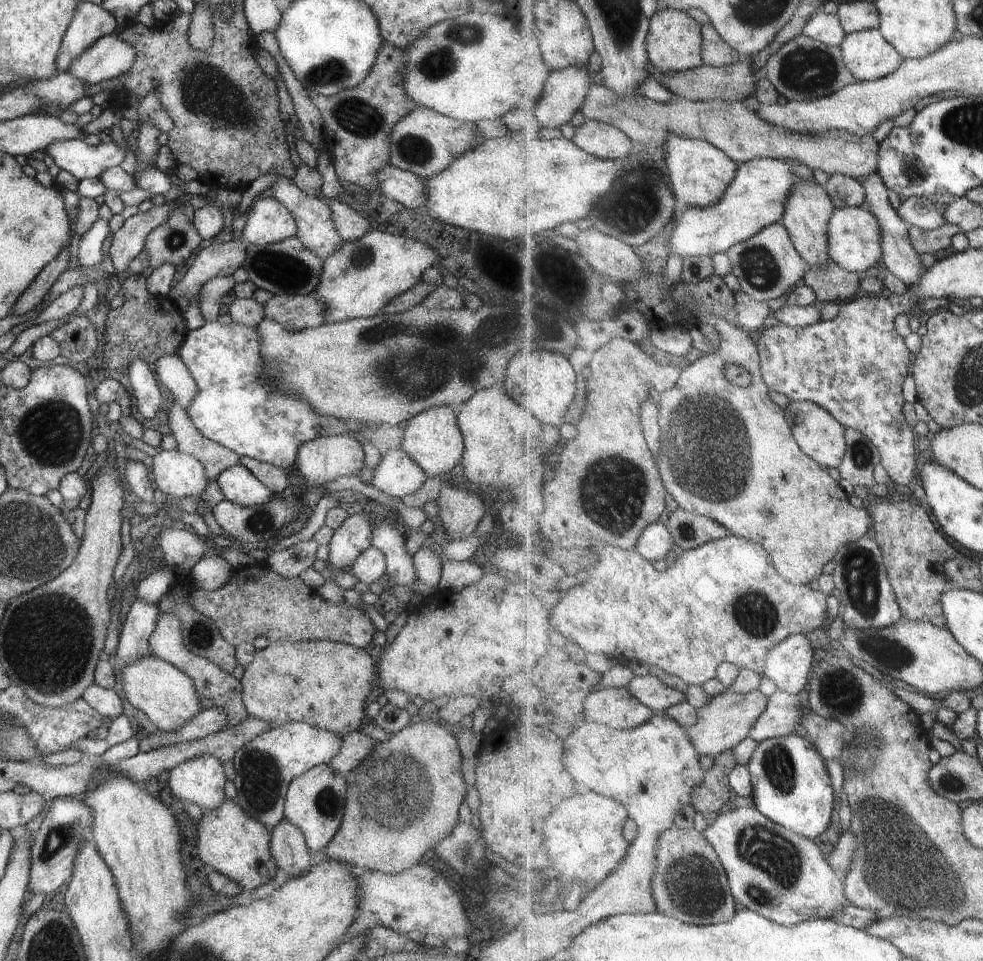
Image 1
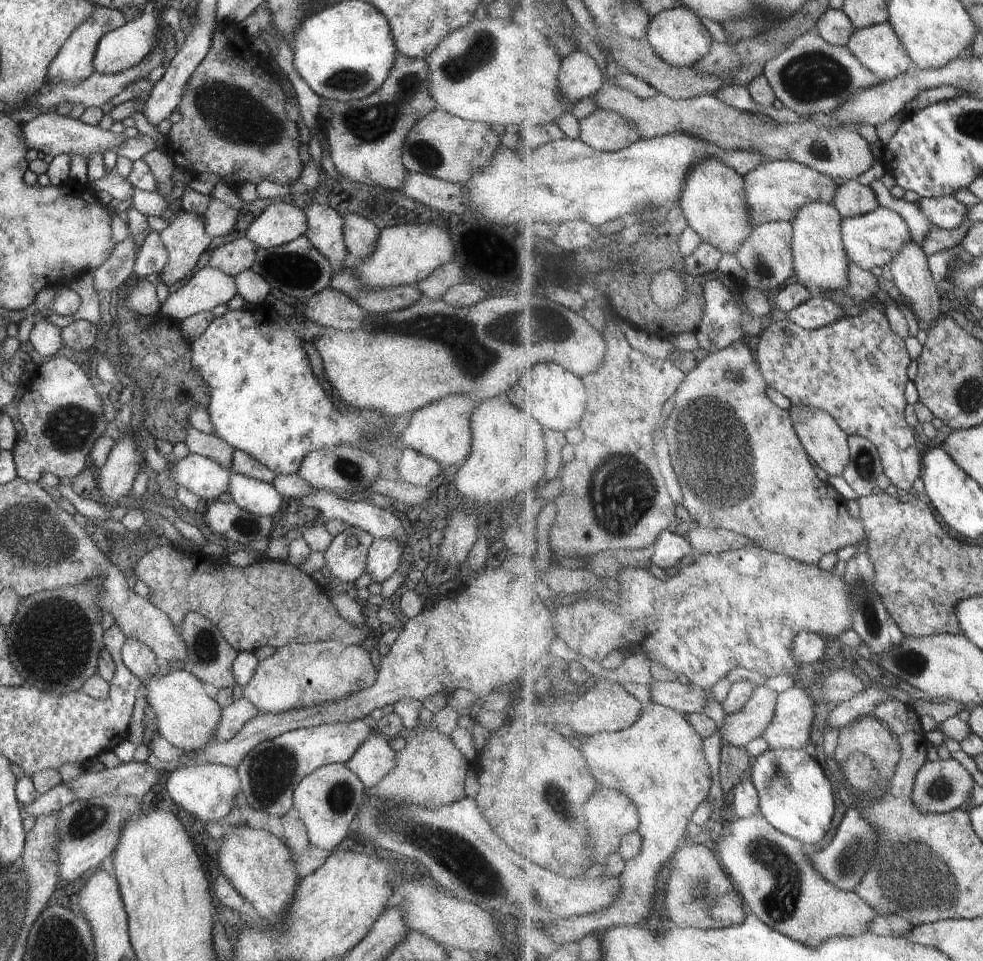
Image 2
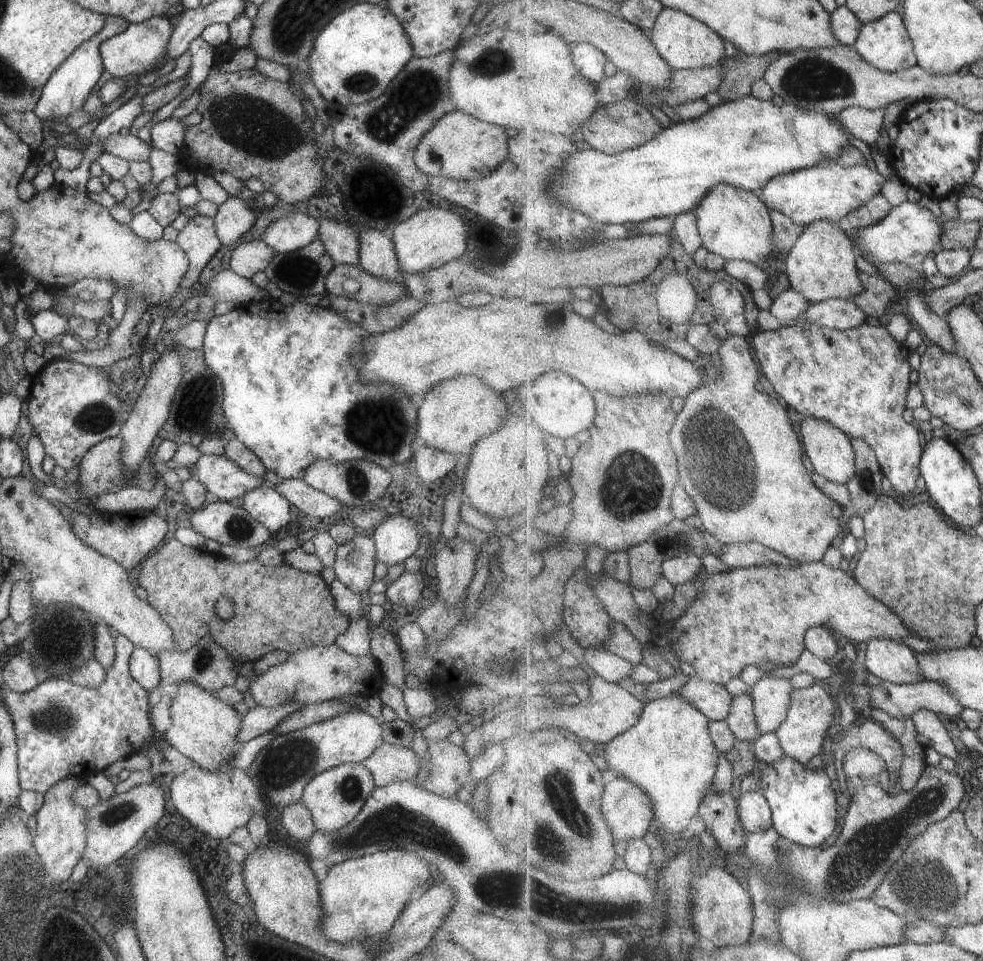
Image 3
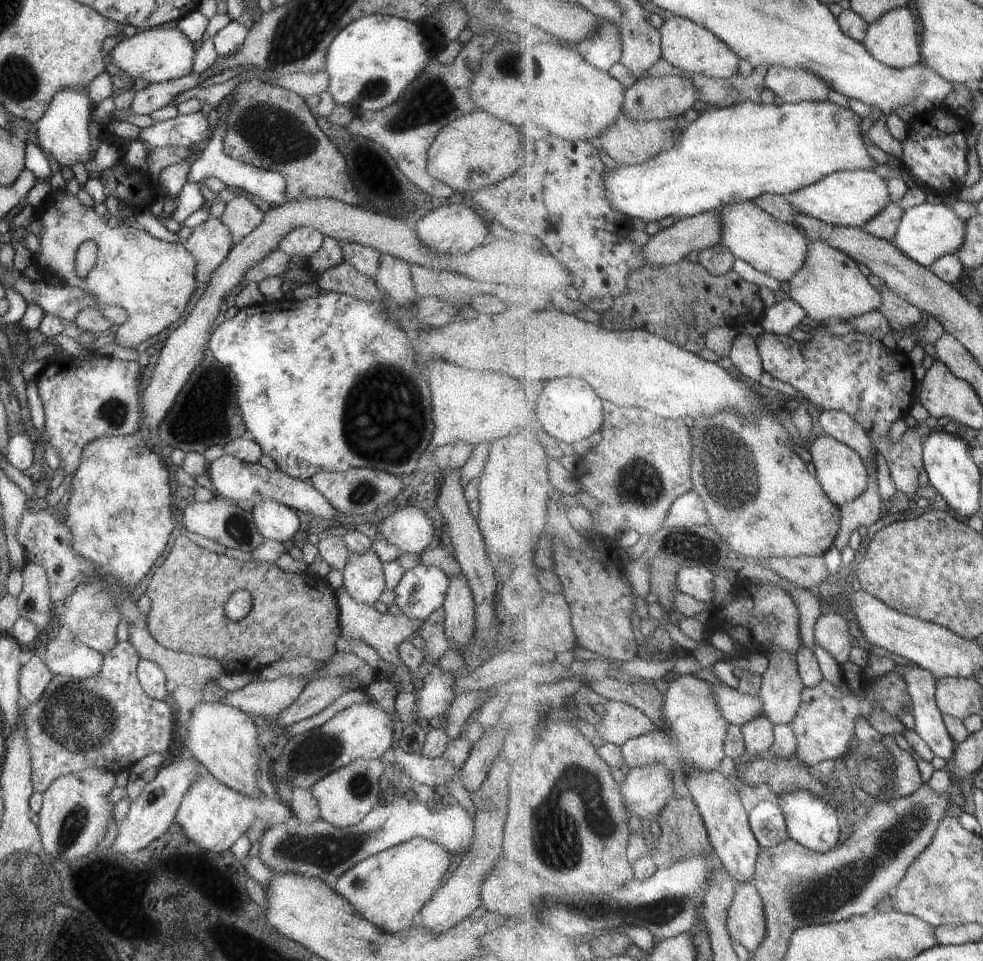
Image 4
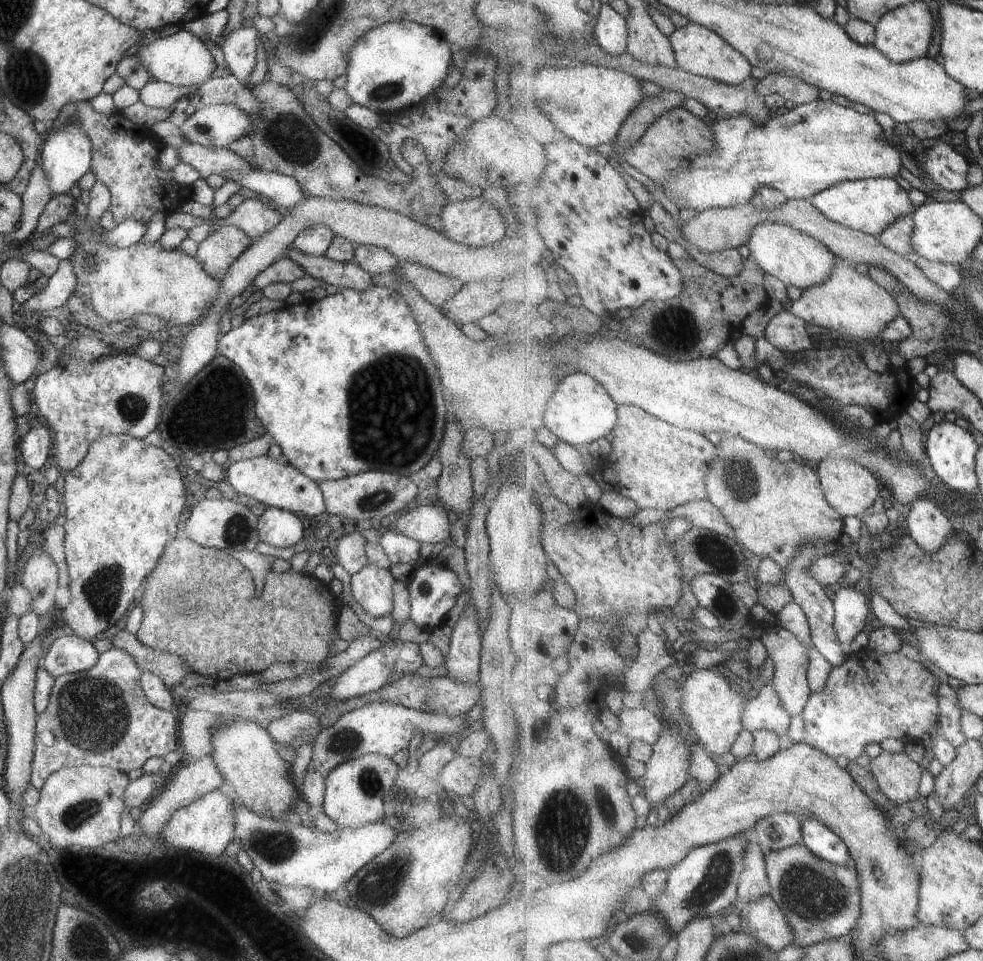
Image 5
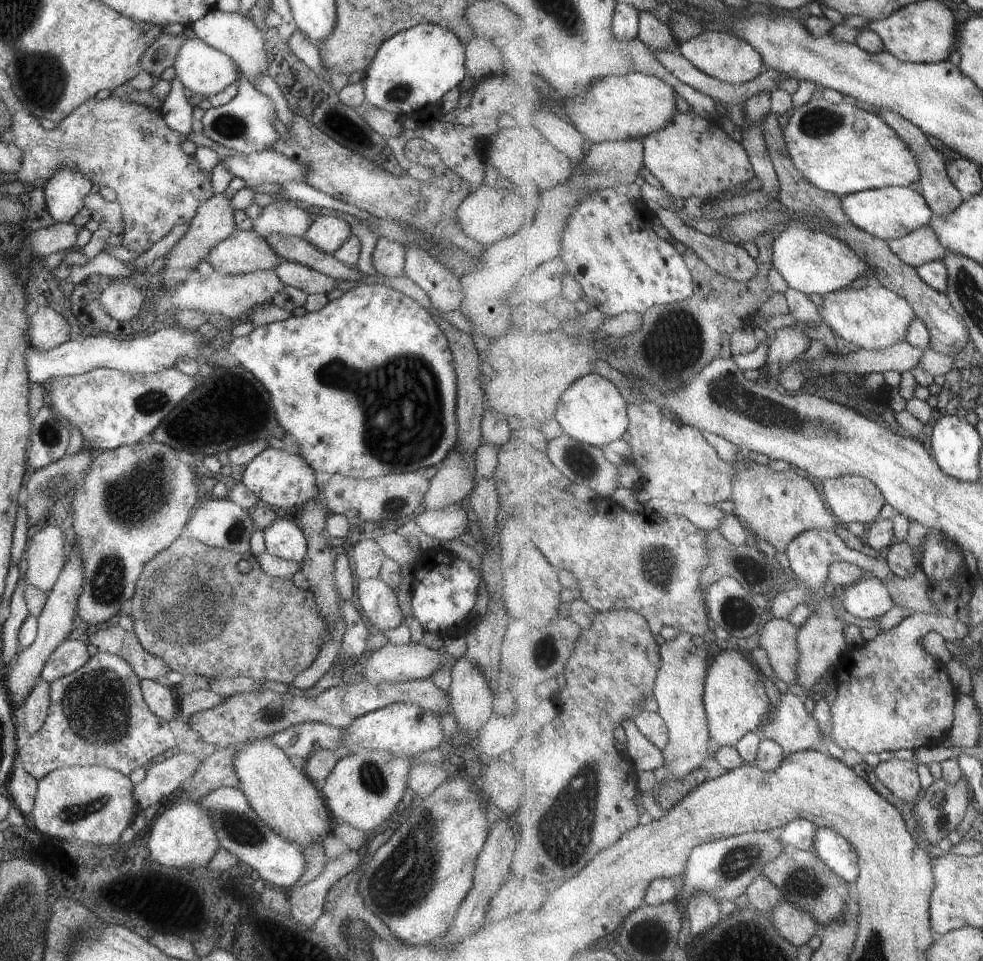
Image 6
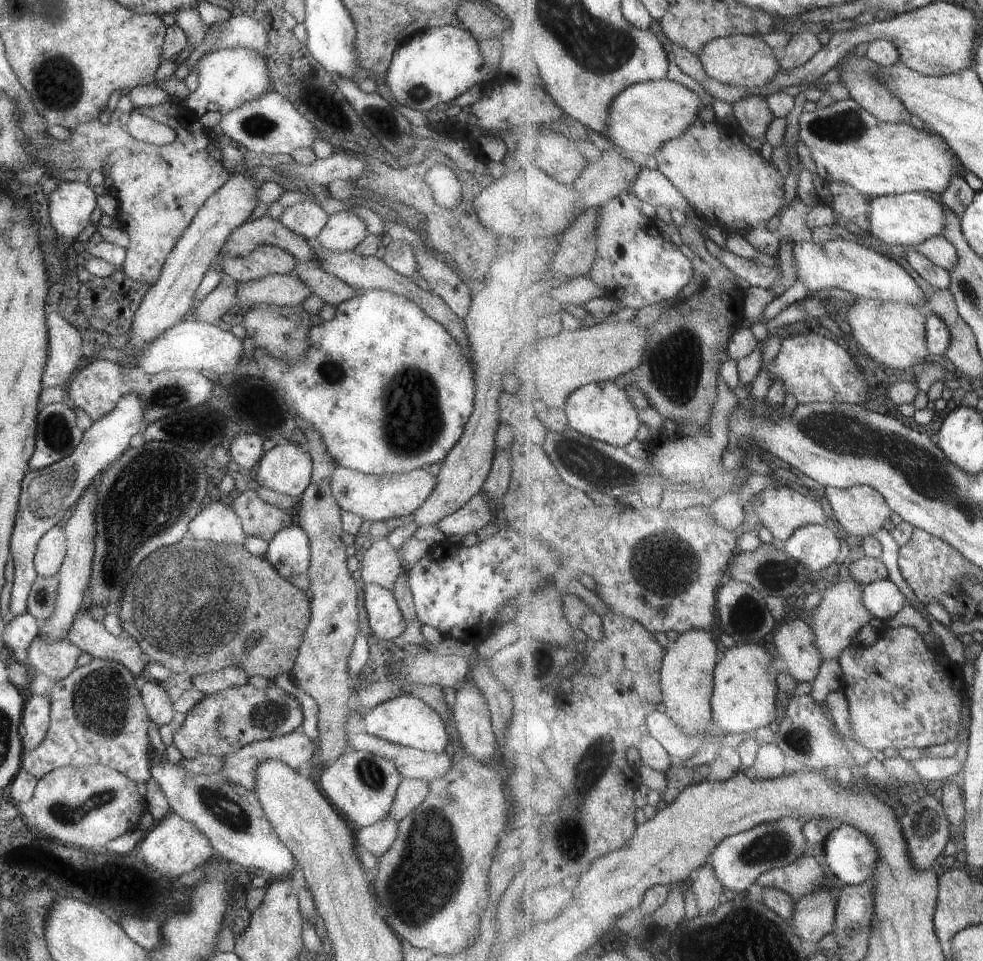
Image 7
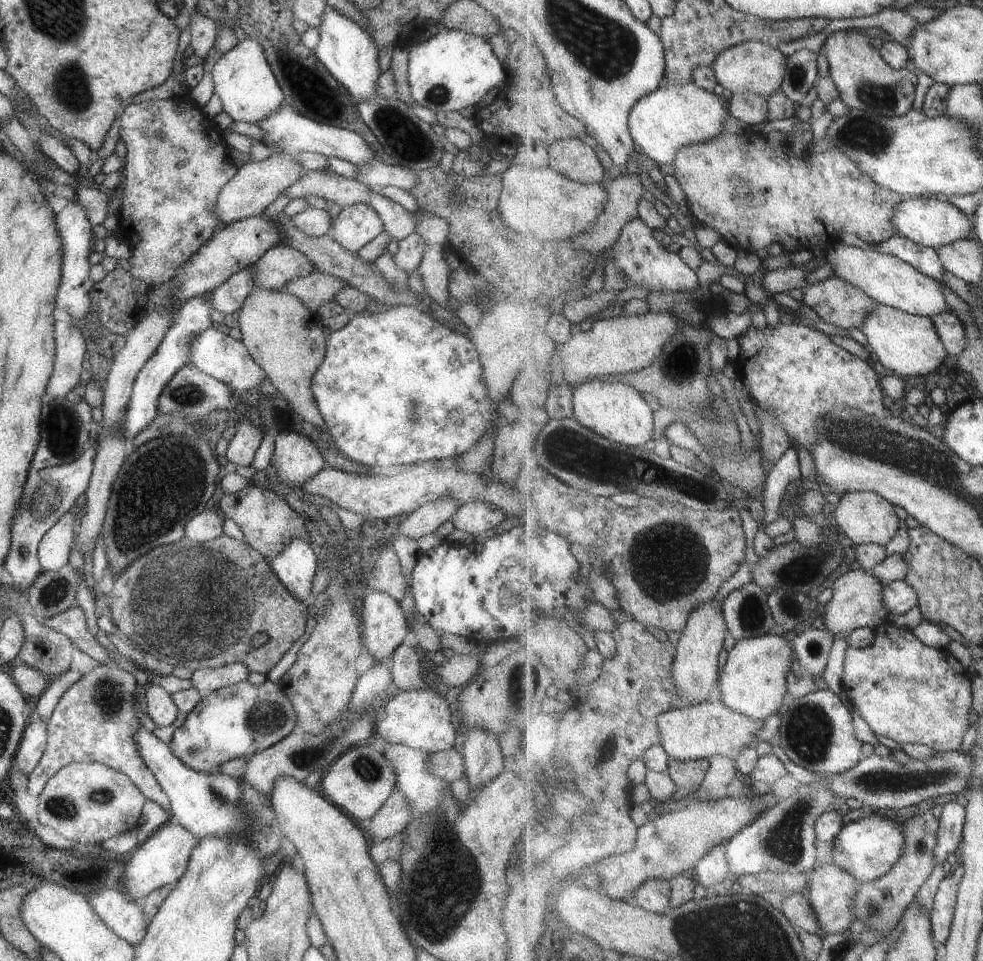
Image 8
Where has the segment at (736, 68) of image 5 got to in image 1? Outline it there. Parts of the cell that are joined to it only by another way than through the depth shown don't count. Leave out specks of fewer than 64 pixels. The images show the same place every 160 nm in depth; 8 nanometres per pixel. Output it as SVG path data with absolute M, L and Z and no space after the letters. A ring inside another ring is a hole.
M679 9L658 10L650 22L650 31L646 38L650 61L663 73L669 71L692 71L705 64L702 47L704 37L702 26L687 11Z

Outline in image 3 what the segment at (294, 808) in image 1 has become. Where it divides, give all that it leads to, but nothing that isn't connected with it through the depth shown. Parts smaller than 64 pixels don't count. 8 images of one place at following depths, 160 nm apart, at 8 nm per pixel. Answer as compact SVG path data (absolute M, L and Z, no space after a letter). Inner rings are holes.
M344 763L313 776L299 802L309 810L317 832L333 834L355 818L375 788L371 774L360 763Z

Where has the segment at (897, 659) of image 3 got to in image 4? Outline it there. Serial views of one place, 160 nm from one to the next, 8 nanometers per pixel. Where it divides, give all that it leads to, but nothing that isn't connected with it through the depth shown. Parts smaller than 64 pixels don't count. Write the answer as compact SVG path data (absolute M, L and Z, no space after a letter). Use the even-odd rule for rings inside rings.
M895 665L894 670L901 670L903 672L901 676L904 676L905 684L907 684L908 694L912 702L912 714L915 723L914 731L925 741L935 756L939 756L947 762L953 760L956 752L955 741L949 735L943 714L939 706L937 706L936 677L929 670L921 668L921 666Z

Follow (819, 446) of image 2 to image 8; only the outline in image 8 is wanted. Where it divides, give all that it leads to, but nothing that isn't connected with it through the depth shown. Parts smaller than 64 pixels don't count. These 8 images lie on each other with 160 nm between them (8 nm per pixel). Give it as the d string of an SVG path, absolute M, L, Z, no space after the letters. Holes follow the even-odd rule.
M855 491L839 494L840 502L835 506L834 518L853 546L875 543L886 547L899 532L901 520L895 514L894 504L873 491Z

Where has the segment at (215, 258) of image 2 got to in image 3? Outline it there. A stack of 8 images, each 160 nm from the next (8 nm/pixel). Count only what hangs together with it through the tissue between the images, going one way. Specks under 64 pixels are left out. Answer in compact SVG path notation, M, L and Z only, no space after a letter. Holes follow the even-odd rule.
M261 239L241 242L233 248L229 261L224 265L237 276L249 279L255 272L262 272L265 269L273 252Z

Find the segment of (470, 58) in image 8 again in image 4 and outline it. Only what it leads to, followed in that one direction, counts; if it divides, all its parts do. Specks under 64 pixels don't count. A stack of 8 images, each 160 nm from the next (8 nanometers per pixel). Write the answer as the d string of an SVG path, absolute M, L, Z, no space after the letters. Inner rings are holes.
M361 16L343 26L327 46L323 56L323 71L327 75L327 88L335 105L341 105L355 111L377 111L397 100L407 84L425 68L431 42L423 36L420 23L413 23L395 16Z

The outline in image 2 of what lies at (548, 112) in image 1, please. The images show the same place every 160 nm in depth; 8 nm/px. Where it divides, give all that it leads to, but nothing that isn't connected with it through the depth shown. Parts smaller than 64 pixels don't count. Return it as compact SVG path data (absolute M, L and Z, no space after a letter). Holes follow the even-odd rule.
M575 49L562 60L559 77L562 95L572 105L582 98L593 97L603 88L604 76L585 50Z

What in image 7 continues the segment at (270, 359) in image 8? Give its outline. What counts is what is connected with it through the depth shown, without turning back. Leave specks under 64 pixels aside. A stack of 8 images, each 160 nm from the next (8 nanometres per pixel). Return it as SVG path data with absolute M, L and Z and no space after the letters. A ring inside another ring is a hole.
M257 304L253 308L246 309L242 312L243 328L246 337L251 339L253 346L259 346L261 350L269 352L277 360L293 362L301 360L305 354L305 336L309 328L313 325L313 318L309 316L301 306L273 306L273 304ZM296 420L295 425L303 431L306 438L306 447L312 462L311 482L303 493L299 496L299 504L297 505L297 514L299 511L299 528L307 534L307 540L310 548L309 566L307 566L306 575L309 578L309 590L311 590L310 599L310 620L303 632L302 642L298 648L297 656L291 668L290 679L295 688L299 688L301 692L309 694L317 702L318 714L316 718L316 728L319 733L319 754L313 754L310 762L327 766L332 764L339 756L346 751L345 744L345 722L354 715L352 705L352 680L347 676L347 658L351 652L351 644L355 640L355 634L358 630L358 611L357 611L357 590L355 590L354 579L352 574L347 570L345 564L346 547L341 542L341 511L337 507L333 496L330 494L329 474L334 470L335 466L329 460L329 454L325 452L325 446L319 434L313 428L302 420Z

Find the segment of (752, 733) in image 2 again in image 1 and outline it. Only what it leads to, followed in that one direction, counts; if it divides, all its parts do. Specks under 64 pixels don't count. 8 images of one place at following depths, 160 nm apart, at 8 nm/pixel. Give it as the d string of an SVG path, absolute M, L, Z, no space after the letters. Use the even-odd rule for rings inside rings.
M727 690L711 698L703 708L698 709L698 723L693 728L686 728L693 744L701 755L719 758L729 755L734 748L750 736L753 727L768 707L768 697L760 690L747 694Z

